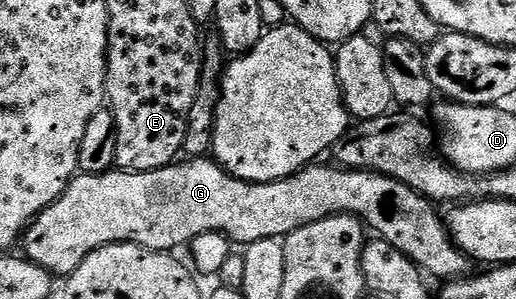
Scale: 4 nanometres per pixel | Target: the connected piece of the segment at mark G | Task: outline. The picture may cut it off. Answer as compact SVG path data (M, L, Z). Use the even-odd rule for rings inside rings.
M186 158L181 162L172 163L166 168L148 170L147 172L111 170L109 172L101 172L100 174L78 174L71 180L69 186L64 190L64 194L60 194L60 198L56 202L52 202L52 206L48 206L30 223L30 227L24 233L24 245L26 244L24 255L33 264L38 264L42 268L48 269L55 277L65 278L72 275L78 269L80 262L84 262L84 258L88 258L88 254L92 254L97 248L103 248L109 244L135 244L153 252L170 254L175 251L173 248L185 249L196 238L200 238L200 234L219 232L220 234L224 234L235 245L245 246L252 242L260 242L260 238L285 238L291 236L300 226L308 226L320 218L349 214L361 218L364 221L365 227L371 233L377 234L381 239L392 242L392 246L396 246L396 250L404 250L404 254L408 254L408 258L412 258L413 261L417 262L419 268L431 277L434 275L438 278L444 278L443 280L455 280L465 277L471 271L471 269L469 270L472 267L470 258L465 253L459 251L458 245L449 237L447 223L443 220L443 217L441 220L435 210L437 207L433 204L433 201L420 195L418 191L412 190L404 182L393 180L390 176L381 176L378 172L361 172L355 168L343 168L341 166L329 168L328 165L322 163L326 162L318 162L313 166L307 166L301 172L283 180L277 180L271 184L250 184L246 180L238 180L234 176L229 176L222 169L221 164L210 158Z

